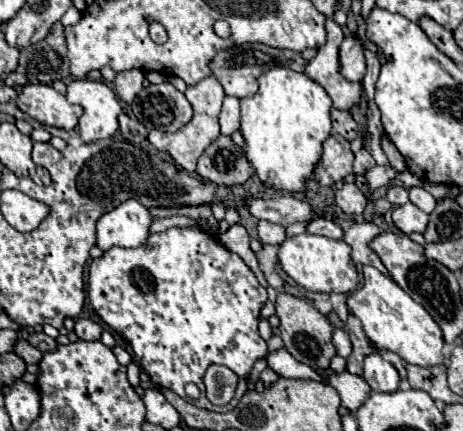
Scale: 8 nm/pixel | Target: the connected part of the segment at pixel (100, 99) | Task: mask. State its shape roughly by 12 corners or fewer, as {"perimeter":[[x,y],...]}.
{"perimeter":[[74,78],[66,98],[84,108],[80,138],[110,138],[122,108],[104,82]]}

